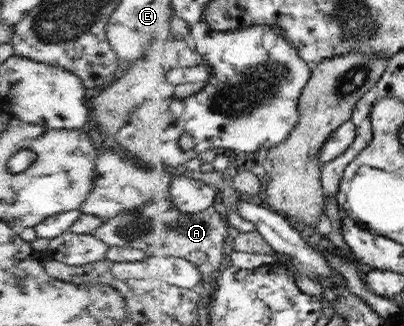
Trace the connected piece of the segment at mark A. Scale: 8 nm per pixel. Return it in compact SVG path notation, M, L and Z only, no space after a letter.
M156 199L144 203L137 210L102 219L103 224L91 234L109 247L136 247L148 256L183 257L193 261L207 278L218 273L226 260L226 239L230 233L227 217L214 206L200 213L184 213L169 199Z

